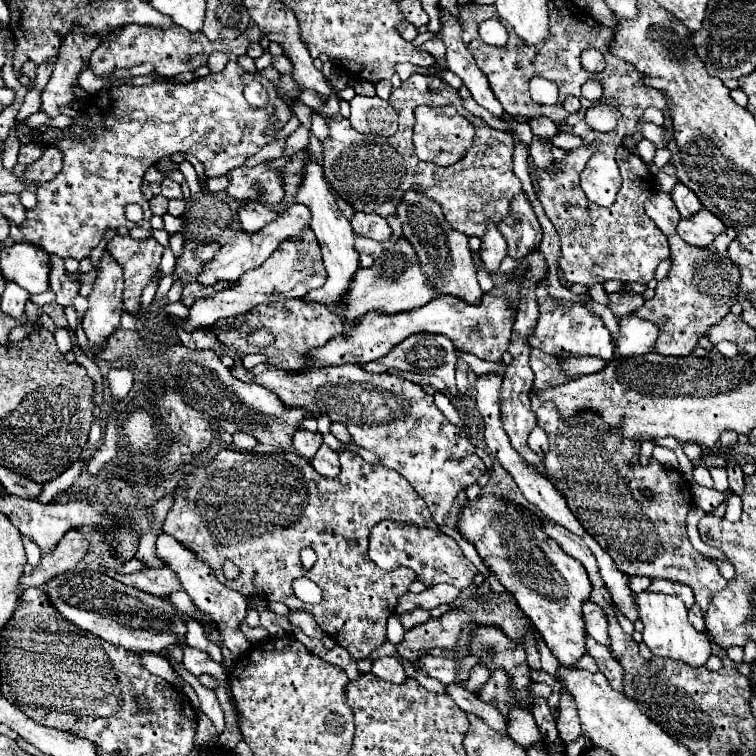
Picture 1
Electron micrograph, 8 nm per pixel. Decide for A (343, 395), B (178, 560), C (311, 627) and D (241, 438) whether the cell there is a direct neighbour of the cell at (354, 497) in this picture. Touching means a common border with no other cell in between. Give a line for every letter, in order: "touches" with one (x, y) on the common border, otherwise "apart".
A: touches (413, 489)
B: touches (205, 563)
C: touches (312, 616)
D: touches (240, 450)

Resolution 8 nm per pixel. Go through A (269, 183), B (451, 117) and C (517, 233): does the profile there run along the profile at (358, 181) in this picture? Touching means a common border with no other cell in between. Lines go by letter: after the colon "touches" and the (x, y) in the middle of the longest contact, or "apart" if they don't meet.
A: apart
B: touches (458, 114)
C: touches (509, 207)

